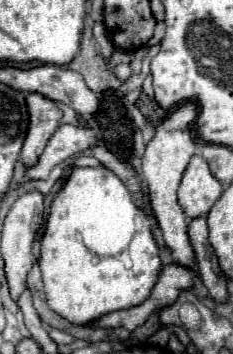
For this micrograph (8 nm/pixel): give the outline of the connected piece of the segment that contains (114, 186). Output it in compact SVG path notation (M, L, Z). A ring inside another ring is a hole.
M75 168L51 204L41 240L39 268L43 274L47 304L71 324L87 326L115 310L131 308L149 298L161 270L161 250L153 238L151 222L135 206L129 190L107 168Z

